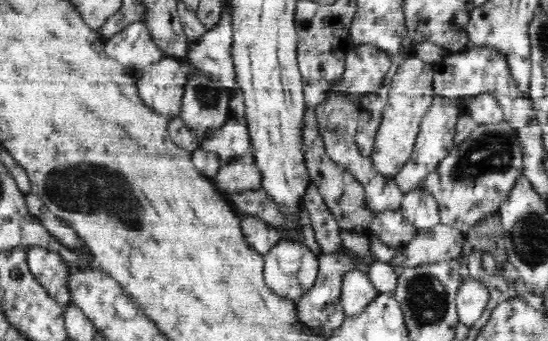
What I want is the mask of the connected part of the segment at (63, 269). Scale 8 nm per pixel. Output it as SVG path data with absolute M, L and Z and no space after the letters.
M40 246L26 249L26 261L31 274L55 302L63 306L71 304L66 287L66 276L72 270L58 255Z

